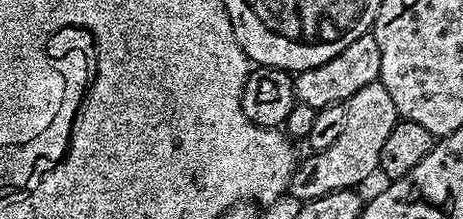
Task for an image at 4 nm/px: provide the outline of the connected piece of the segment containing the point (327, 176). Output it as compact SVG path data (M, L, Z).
M375 82L364 86L364 90L356 90L354 97L346 101L345 106L344 130L340 130L340 138L336 138L336 142L332 142L332 146L323 152L307 155L307 160L295 167L288 189L289 195L295 196L295 201L315 200L344 188L357 189L358 184L378 172L380 149L384 147L392 126L400 119L396 102L392 102L388 90L384 90L380 82Z

